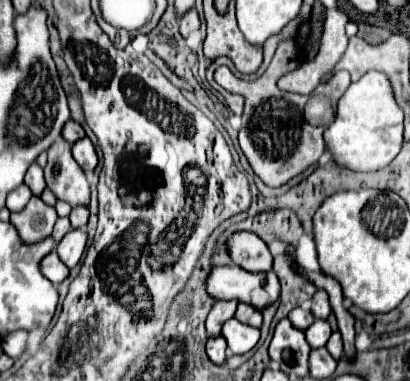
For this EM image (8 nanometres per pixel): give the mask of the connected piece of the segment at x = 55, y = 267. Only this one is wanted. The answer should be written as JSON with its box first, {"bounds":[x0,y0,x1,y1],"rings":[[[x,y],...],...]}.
{"bounds":[41,252,71,284],"rings":[[[53,252],[53,254],[49,254],[49,256],[45,258],[45,262],[41,262],[41,272],[43,272],[47,278],[51,278],[51,282],[59,284],[59,282],[63,282],[63,280],[69,276],[71,270],[69,270],[67,264],[61,262],[61,258],[57,256],[57,252]]]}

